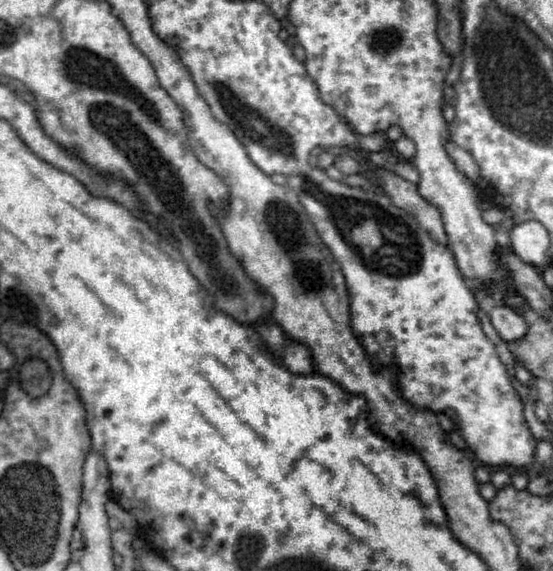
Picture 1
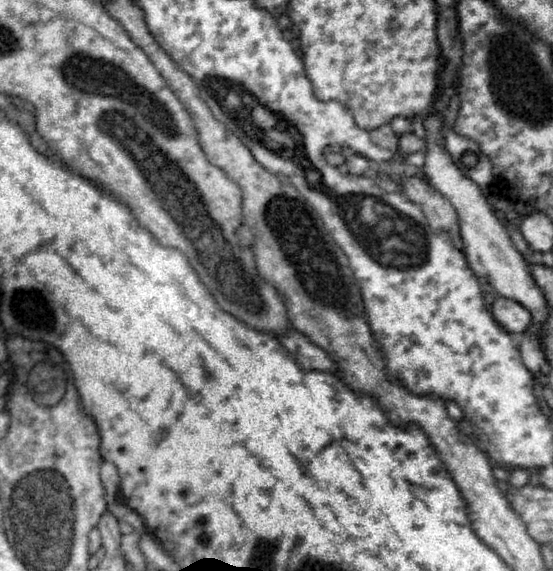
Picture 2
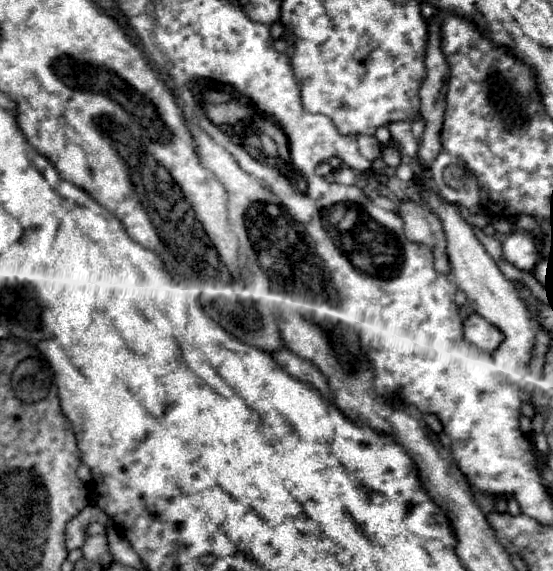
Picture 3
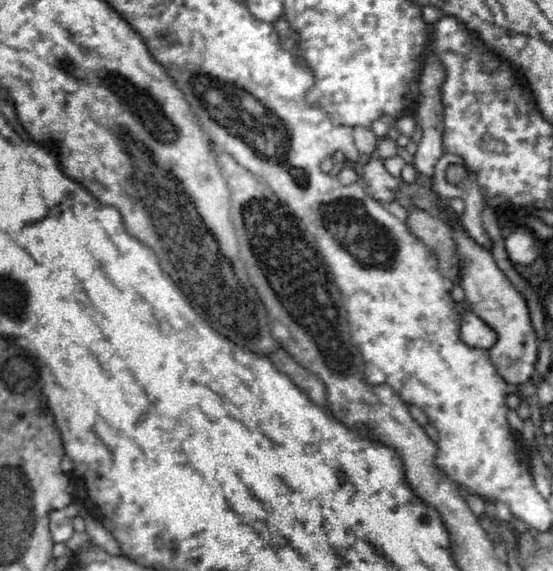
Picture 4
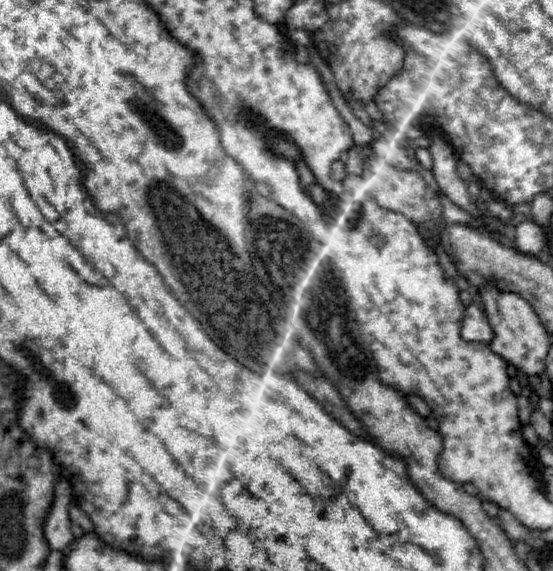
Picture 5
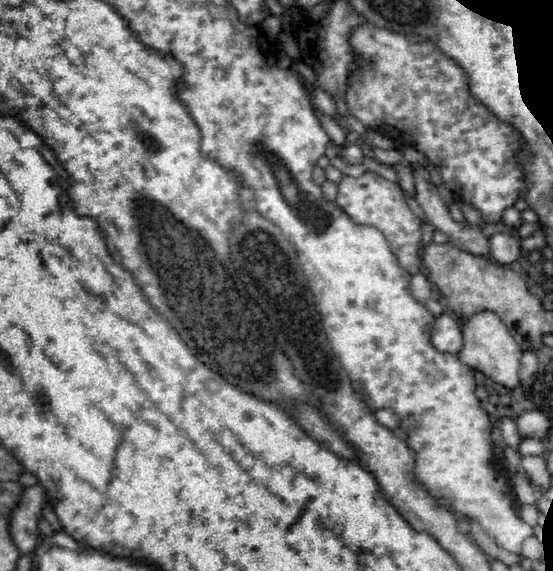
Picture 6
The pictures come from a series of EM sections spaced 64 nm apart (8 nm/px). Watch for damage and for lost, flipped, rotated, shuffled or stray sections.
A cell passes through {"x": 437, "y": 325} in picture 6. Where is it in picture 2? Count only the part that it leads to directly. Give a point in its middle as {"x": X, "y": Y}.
{"x": 513, "y": 316}

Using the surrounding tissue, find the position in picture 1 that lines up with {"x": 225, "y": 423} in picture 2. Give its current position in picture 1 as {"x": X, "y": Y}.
{"x": 211, "y": 421}

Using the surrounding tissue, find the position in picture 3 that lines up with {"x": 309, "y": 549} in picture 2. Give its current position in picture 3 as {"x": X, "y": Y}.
{"x": 285, "y": 560}

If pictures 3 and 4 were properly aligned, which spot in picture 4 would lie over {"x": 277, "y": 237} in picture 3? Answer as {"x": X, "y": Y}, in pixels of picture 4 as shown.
{"x": 277, "y": 234}

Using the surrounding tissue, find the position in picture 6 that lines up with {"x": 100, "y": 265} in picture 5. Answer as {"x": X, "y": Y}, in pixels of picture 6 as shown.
{"x": 78, "y": 270}

